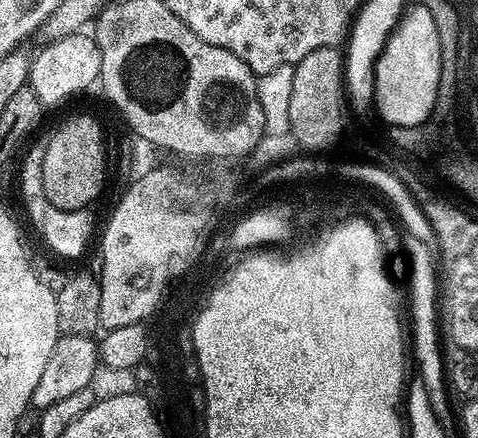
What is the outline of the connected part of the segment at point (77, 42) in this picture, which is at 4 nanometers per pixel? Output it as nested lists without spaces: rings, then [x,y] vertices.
[[[89,31],[73,32],[61,36],[58,40],[50,40],[33,55],[30,62],[30,79],[28,87],[36,94],[43,109],[50,110],[65,100],[81,94],[100,80],[100,46],[94,41]]]

